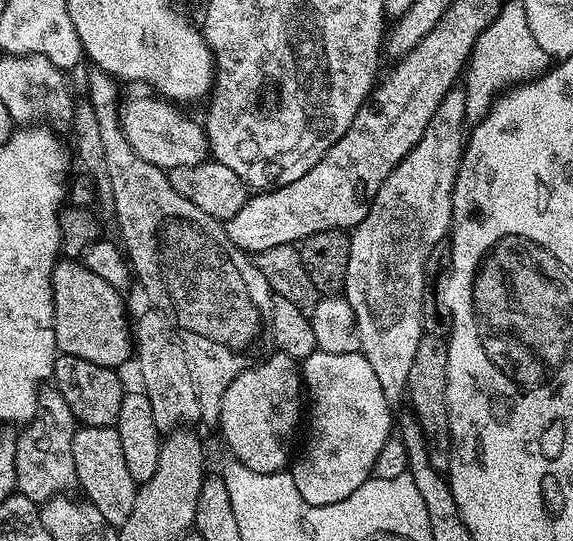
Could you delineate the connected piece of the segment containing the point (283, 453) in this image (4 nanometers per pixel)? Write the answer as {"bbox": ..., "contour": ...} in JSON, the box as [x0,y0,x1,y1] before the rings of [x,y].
{"bbox":[218,352,304,474],"contour":[[[285,352],[273,353],[265,363],[257,361],[234,378],[219,408],[218,426],[232,452],[231,457],[254,473],[262,474],[280,472],[289,465],[293,455],[292,440],[304,403],[303,377],[298,362]]]}

